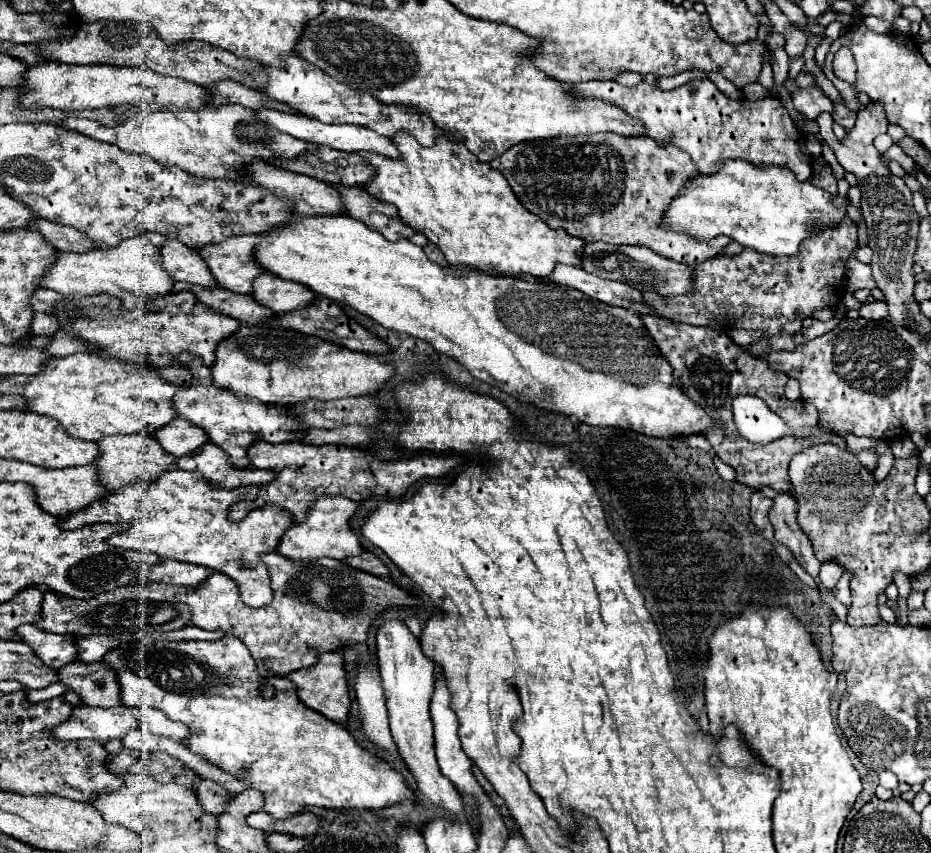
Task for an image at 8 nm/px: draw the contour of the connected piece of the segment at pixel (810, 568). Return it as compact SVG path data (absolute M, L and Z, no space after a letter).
M780 492L774 498L774 506L770 510L770 522L774 526L774 538L794 552L796 560L804 566L804 570L808 574L818 578L820 562L816 560L816 556L812 552L812 544L810 544L808 536L804 534L804 530L796 522L796 512L798 512L798 506L796 506L796 500L792 494Z

